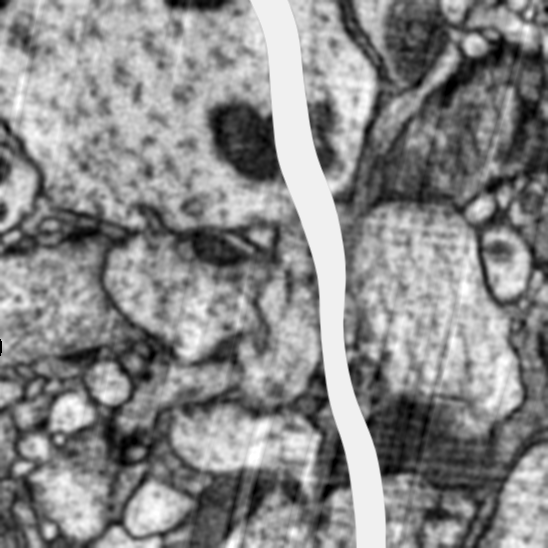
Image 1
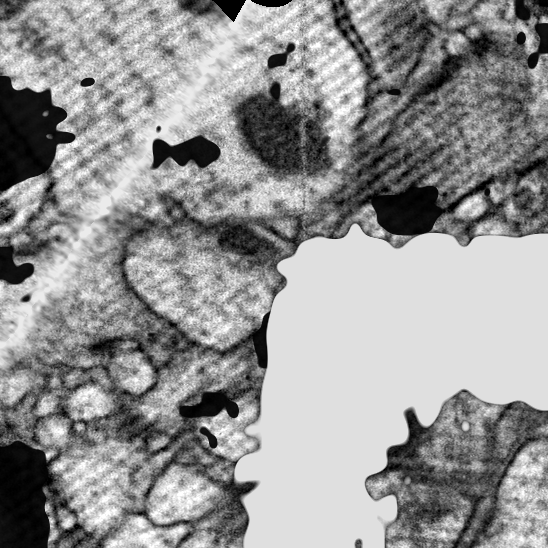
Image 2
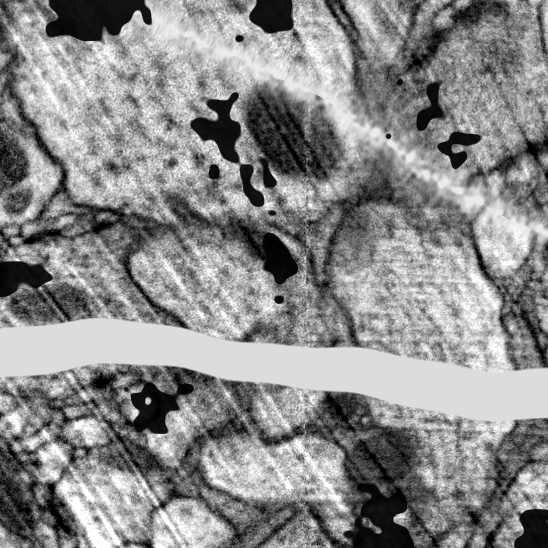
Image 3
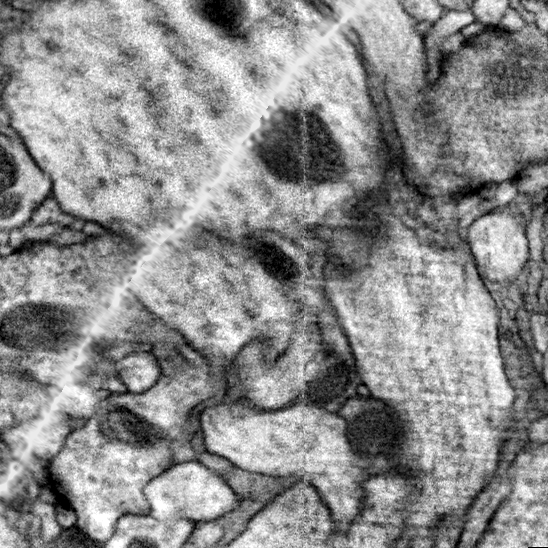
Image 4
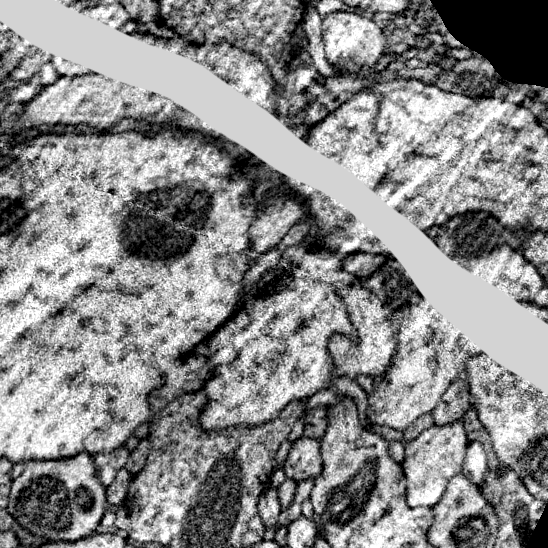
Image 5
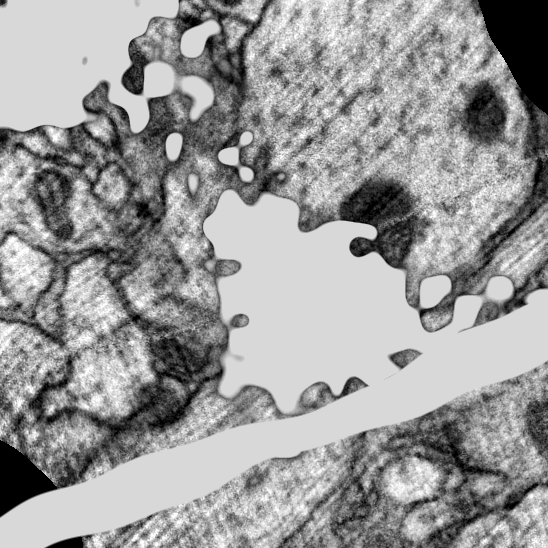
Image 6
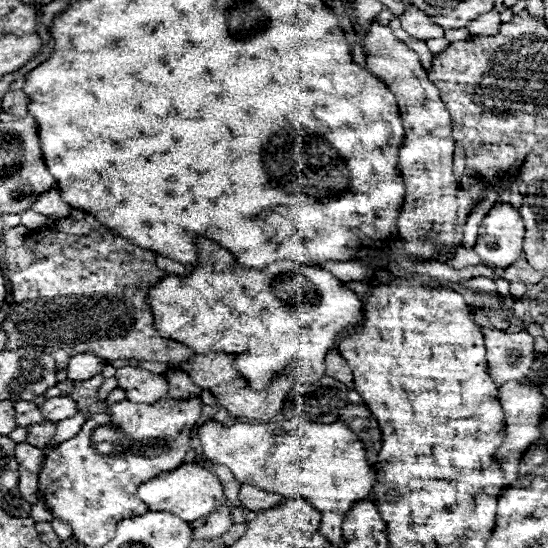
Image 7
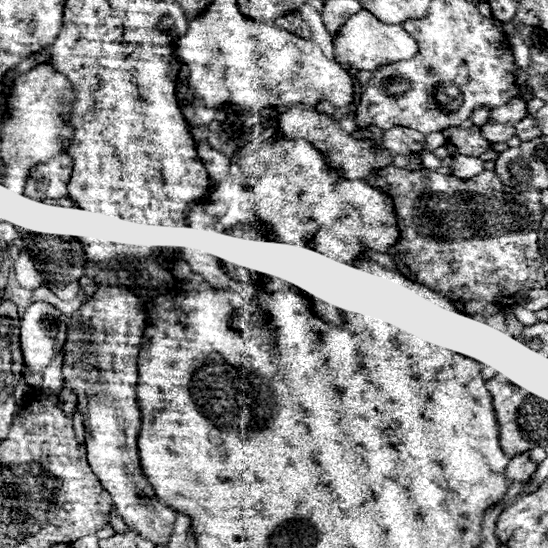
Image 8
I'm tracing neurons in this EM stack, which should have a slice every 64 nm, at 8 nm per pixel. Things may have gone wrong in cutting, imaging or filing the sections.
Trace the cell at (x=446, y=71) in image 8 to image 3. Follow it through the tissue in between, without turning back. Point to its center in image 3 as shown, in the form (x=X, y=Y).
(x=107, y=498)

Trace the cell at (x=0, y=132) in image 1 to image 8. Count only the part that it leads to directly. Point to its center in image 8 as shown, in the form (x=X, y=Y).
(x=519, y=468)

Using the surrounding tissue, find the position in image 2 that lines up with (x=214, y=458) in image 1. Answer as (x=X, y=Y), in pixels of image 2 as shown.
(x=238, y=446)

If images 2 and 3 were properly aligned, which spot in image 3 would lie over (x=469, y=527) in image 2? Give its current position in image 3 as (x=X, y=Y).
(x=471, y=544)

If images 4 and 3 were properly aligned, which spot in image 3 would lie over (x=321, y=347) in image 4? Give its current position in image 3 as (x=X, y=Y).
(x=324, y=337)

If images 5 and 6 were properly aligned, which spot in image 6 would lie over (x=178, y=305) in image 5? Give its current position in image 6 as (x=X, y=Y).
(x=307, y=175)

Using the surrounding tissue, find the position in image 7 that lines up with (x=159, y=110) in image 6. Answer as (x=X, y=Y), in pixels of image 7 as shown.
(x=94, y=306)

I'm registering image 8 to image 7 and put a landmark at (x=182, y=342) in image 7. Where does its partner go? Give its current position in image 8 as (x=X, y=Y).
(x=373, y=188)

